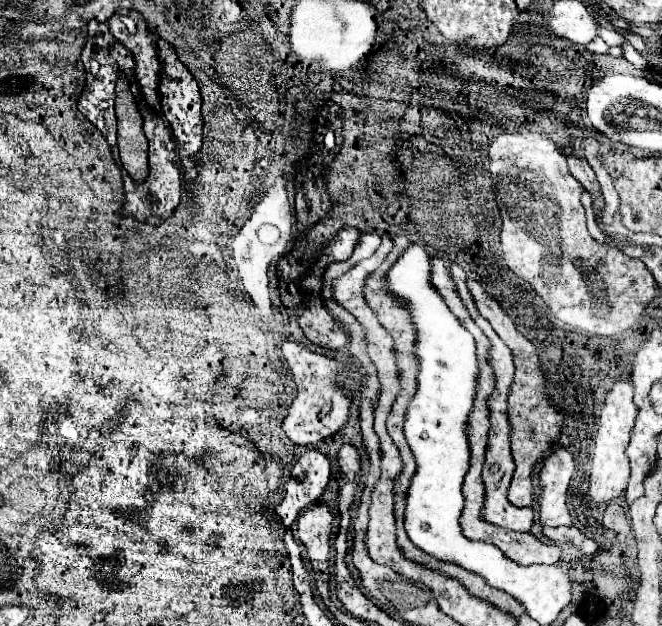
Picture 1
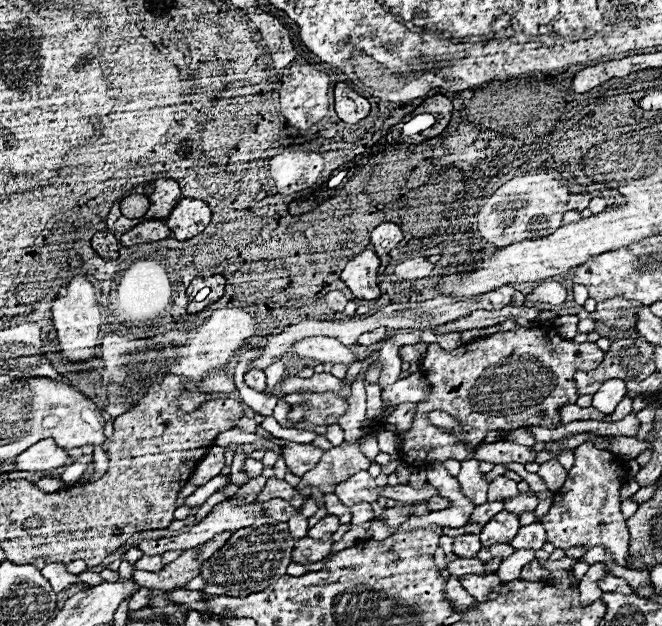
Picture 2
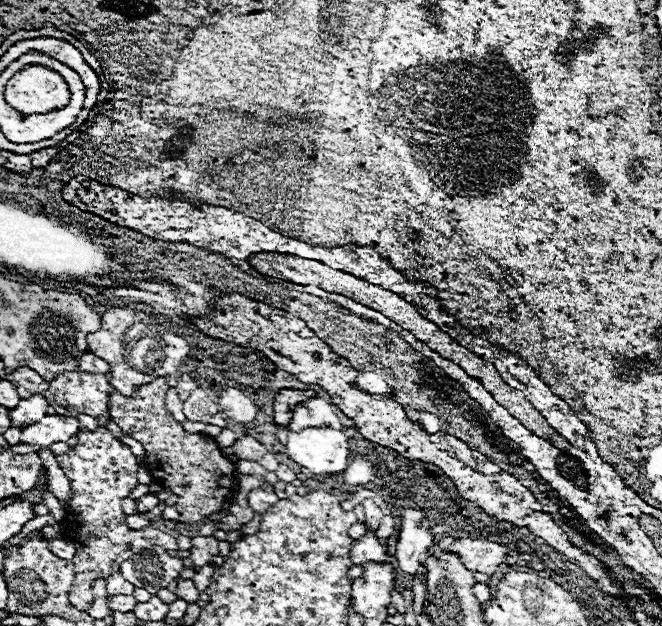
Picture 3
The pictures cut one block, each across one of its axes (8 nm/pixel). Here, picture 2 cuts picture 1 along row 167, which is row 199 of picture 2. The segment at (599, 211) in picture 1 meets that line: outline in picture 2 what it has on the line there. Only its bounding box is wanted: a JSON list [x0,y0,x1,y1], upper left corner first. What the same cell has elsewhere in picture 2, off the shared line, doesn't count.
[568,194,590,210]

